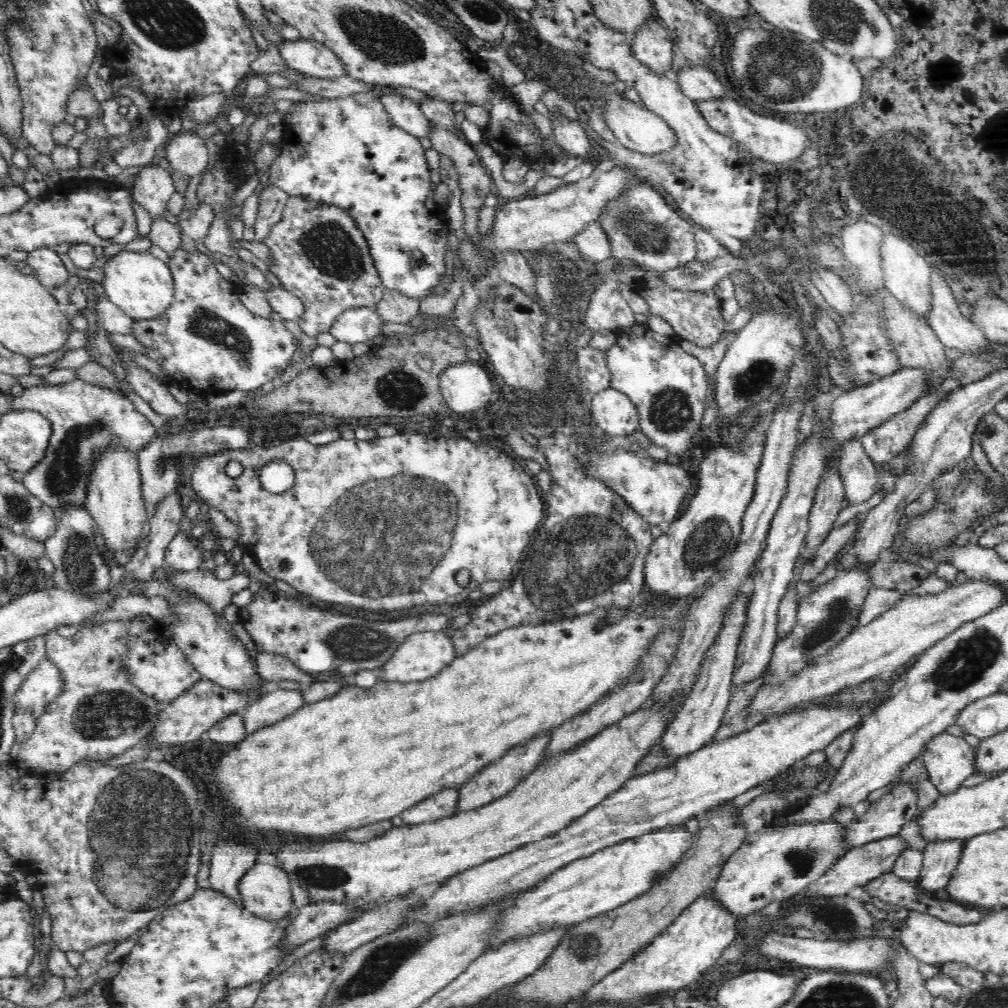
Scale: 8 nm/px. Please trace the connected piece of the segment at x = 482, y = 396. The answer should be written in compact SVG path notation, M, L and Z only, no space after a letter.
M467 359L450 365L439 378L448 406L456 412L472 412L491 403L492 380L477 361Z

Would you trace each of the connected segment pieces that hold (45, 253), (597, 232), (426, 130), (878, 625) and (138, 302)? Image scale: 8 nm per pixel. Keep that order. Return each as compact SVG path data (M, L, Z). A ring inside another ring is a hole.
M42 244L34 250L27 251L27 264L49 291L69 278L64 263L52 246Z
M599 221L588 224L572 242L577 244L582 259L590 263L602 262L612 255L612 244Z
M386 94L380 97L380 101L383 103L386 113L390 116L392 123L398 126L402 131L405 131L408 135L419 138L429 138L434 134L434 126L424 117L421 106L414 103L410 98L403 98L400 94Z
M974 580L951 587L938 595L906 596L890 610L851 632L825 659L818 660L799 677L790 679L784 687L778 687L777 690L762 687L749 706L749 712L754 713L748 715L748 722L750 725L757 724L758 712L780 712L782 708L800 700L834 694L846 686L854 686L876 676L890 676L910 658L920 656L966 621L984 616L1004 601L1005 595L1000 588Z
M148 251L120 252L108 258L102 282L108 299L136 321L152 320L166 312L175 299L175 282L169 263Z

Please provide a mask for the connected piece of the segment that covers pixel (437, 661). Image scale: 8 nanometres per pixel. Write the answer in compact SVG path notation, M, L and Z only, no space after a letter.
M426 629L414 632L395 650L395 653L375 673L381 680L426 680L438 675L457 658L457 648L451 636L451 629Z

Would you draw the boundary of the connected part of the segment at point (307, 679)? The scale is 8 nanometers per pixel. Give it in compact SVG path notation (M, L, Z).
M255 640L252 641L256 648L257 670L260 671L260 674L263 674L265 680L272 686L281 680L296 680L303 687L314 681L313 674L300 670L289 656L266 652Z

